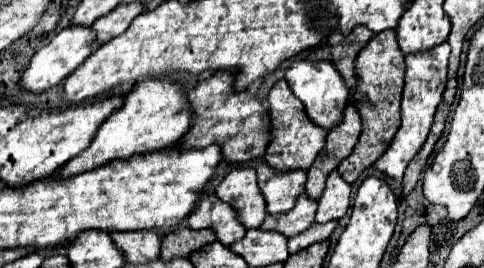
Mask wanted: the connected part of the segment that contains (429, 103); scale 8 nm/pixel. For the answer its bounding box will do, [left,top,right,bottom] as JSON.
[374,43,450,183]

